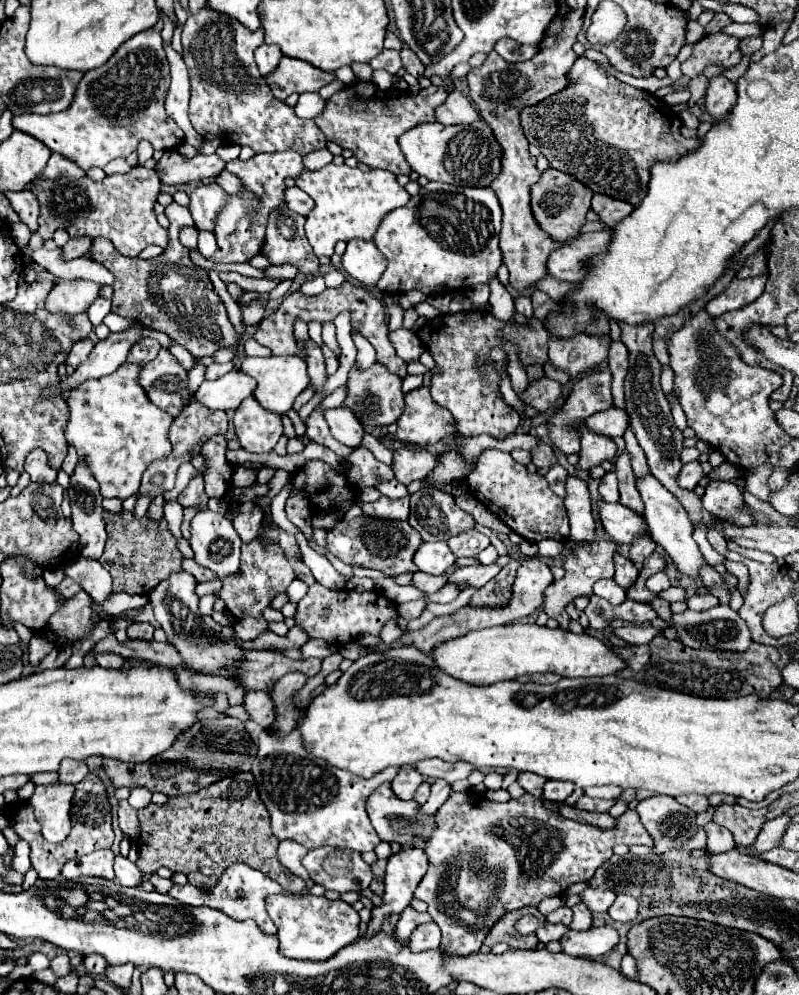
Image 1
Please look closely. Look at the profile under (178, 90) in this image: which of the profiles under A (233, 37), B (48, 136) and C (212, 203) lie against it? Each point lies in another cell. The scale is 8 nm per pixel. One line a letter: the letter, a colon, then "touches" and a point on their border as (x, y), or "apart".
A: touches (189, 99)
B: touches (166, 94)
C: apart

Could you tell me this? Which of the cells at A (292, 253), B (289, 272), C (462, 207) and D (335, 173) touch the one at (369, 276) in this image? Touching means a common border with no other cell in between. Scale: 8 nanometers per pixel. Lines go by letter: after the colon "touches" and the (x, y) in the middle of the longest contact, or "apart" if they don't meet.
A: apart
B: apart
C: touches (383, 256)
D: touches (359, 238)

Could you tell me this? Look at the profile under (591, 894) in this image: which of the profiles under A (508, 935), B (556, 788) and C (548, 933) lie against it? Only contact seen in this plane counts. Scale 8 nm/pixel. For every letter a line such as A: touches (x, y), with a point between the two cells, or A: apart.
A: apart
B: apart
C: apart

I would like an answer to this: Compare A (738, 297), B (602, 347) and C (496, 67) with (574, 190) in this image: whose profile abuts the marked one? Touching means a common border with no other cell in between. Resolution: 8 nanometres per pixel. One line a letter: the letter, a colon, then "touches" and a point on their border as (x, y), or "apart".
A: apart
B: apart
C: touches (534, 216)

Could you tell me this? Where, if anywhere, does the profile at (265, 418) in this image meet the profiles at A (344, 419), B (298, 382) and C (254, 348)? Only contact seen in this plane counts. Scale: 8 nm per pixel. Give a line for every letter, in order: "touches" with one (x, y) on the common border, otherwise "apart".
A: apart
B: touches (265, 407)
C: apart

